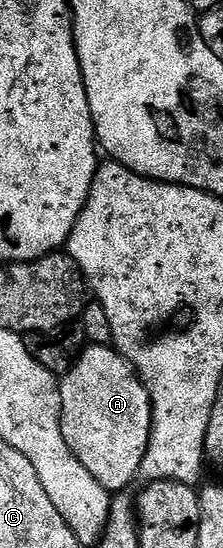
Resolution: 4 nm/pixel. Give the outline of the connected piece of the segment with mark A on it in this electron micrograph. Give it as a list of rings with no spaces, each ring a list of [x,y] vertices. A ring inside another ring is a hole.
[[[92,345],[82,349],[80,357],[60,378],[61,386],[61,430],[63,439],[67,439],[67,447],[103,483],[110,495],[126,492],[133,480],[138,480],[141,464],[149,446],[151,423],[153,422],[153,405],[149,401],[149,392],[141,382],[137,372],[133,370],[129,360],[122,357],[116,349],[109,345]]]

